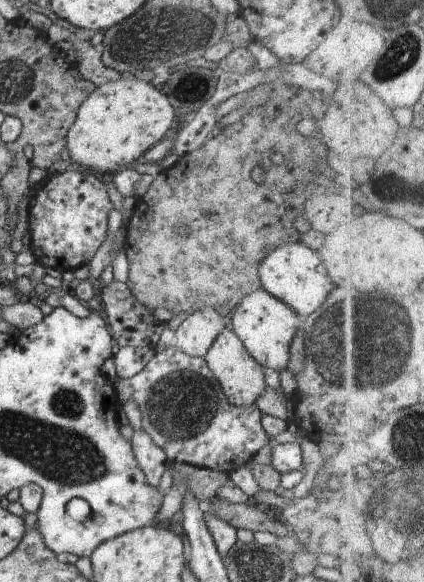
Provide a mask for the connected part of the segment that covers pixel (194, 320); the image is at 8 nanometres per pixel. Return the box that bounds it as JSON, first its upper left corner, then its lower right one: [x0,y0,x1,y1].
[174,306,224,357]

